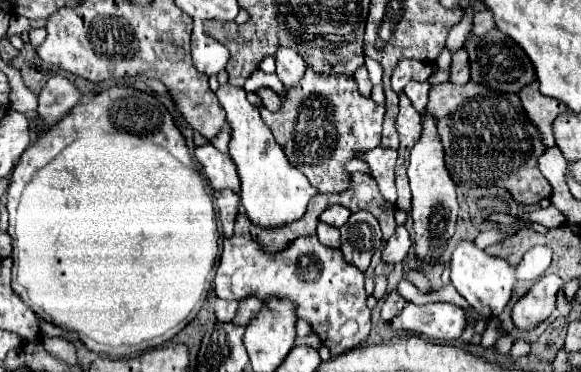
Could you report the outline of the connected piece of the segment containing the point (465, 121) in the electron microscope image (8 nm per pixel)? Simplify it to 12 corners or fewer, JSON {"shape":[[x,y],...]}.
{"shape":[[440,83],[438,117],[456,185],[552,197],[546,151],[514,93]]}

